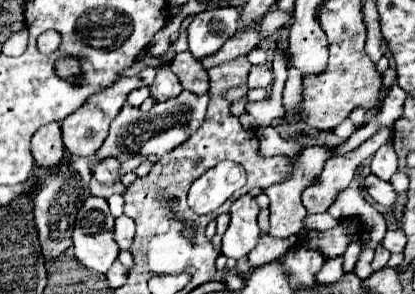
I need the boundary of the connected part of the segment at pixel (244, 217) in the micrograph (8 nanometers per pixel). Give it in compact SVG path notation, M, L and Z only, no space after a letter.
M251 193L241 195L231 205L231 223L222 237L221 253L227 258L241 259L251 253L261 237L257 225L259 205Z

